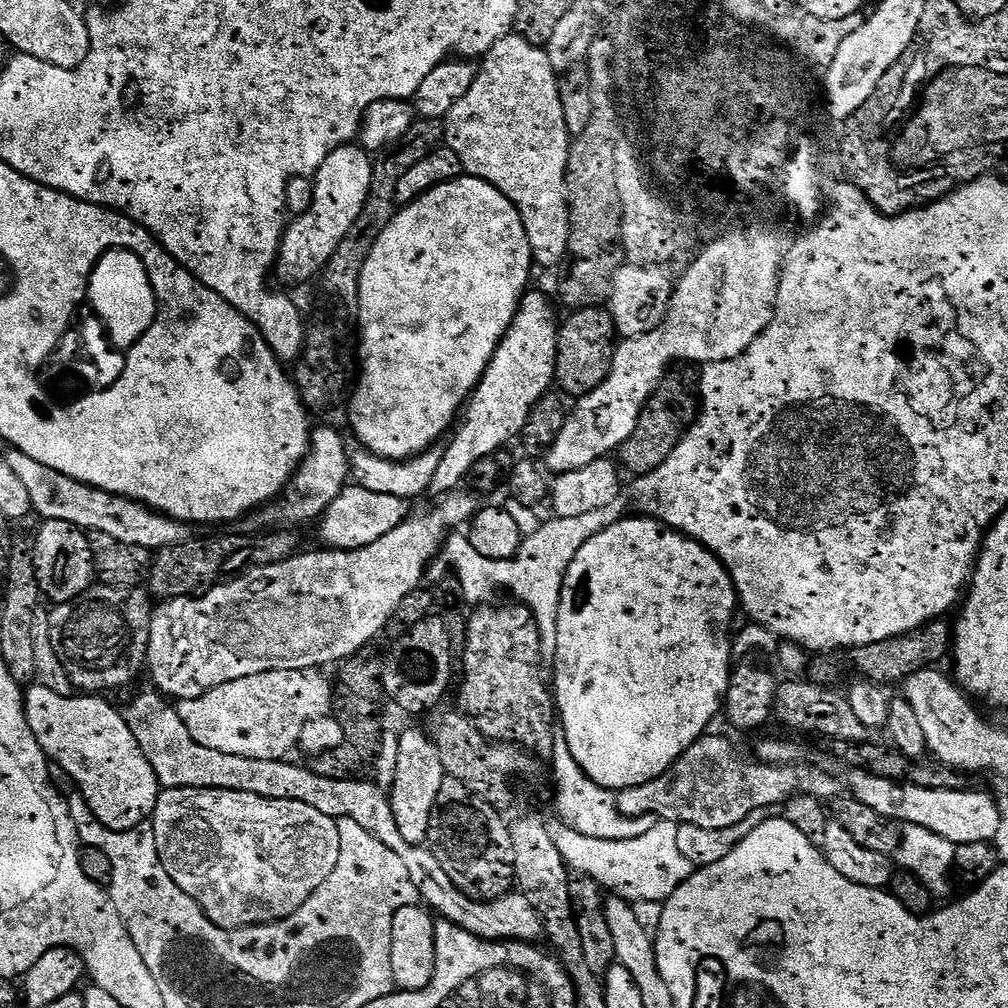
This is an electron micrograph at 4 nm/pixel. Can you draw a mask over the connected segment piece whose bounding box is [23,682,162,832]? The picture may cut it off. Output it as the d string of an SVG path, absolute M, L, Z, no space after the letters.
M39 682L33 683L32 689L23 693L24 713L28 719L34 738L38 738L38 746L42 746L44 755L53 765L56 764L77 784L79 795L83 796L88 808L102 822L115 832L125 832L145 823L151 817L162 791L158 778L146 762L134 734L130 734L130 726L126 726L123 711L112 704L107 704L100 694L73 694L63 696L54 694L54 690L46 690Z

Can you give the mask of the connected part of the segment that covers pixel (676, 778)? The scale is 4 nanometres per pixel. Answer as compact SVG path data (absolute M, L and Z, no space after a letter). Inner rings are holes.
M705 734L699 740L695 740L658 778L642 782L642 786L619 789L616 792L616 805L621 814L630 819L652 814L657 815L660 820L669 820L678 825L702 826L702 830L726 830L726 826L734 826L734 822L742 822L742 818L754 814L754 810L775 809L775 804L783 806L793 796L809 796L821 802L832 802L841 795L841 781L839 784L830 773L815 768L814 765L808 764L809 762L762 764L756 758L747 760L746 757L736 753L735 746L726 737L712 735Z

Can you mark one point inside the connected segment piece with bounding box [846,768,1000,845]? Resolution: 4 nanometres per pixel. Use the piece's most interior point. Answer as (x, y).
(961, 817)

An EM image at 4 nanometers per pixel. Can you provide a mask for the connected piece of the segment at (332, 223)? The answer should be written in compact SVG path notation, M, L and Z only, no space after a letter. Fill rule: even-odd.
M355 143L343 144L336 148L322 162L317 170L313 190L313 202L305 213L297 215L285 227L280 238L280 251L274 265L275 275L280 275L288 284L300 284L303 280L319 277L324 264L338 250L338 242L354 226L355 219L366 204L366 194L370 194L370 174L373 157Z

